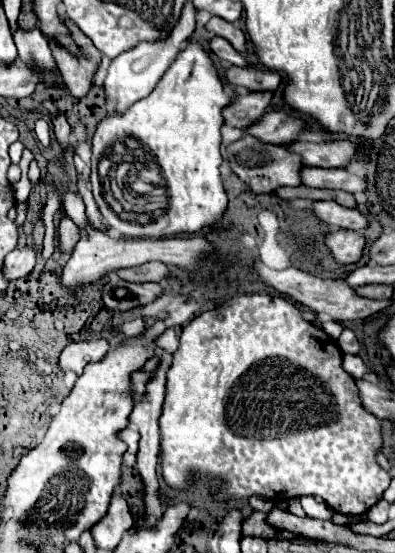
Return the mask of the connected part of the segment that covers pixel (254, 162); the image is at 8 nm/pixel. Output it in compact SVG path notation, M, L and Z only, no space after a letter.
M244 136L236 142L232 142L226 148L228 154L228 162L232 172L256 194L268 194L280 186L298 186L300 178L298 178L298 170L302 168L302 162L290 154L284 146L276 146L276 144L264 144L252 136Z

